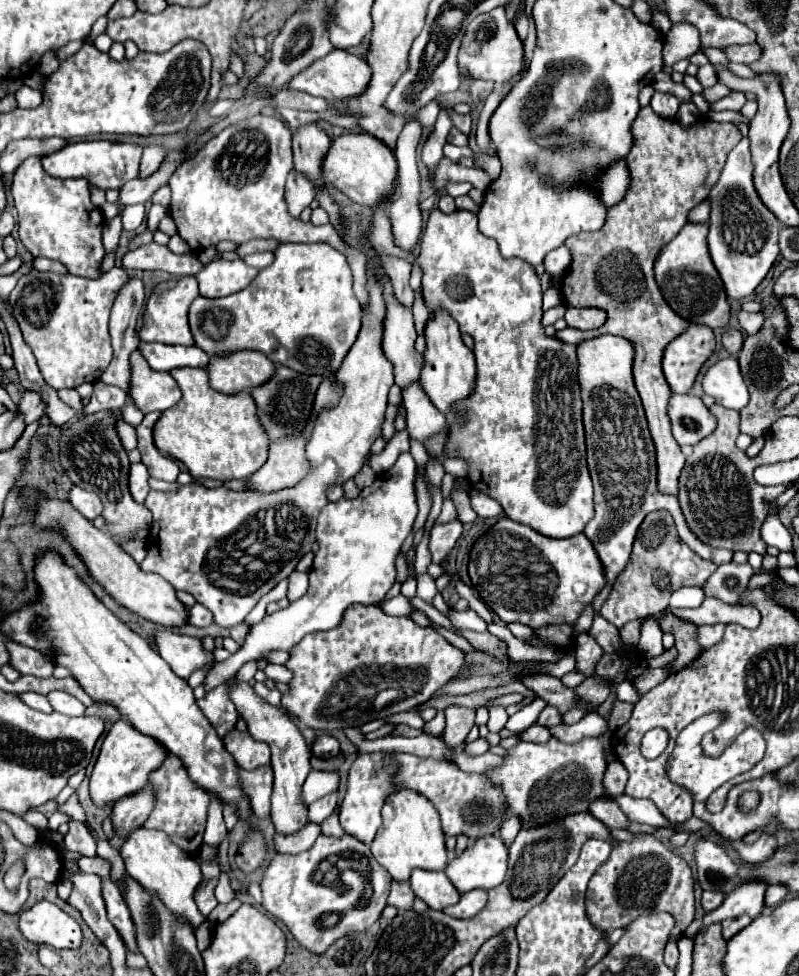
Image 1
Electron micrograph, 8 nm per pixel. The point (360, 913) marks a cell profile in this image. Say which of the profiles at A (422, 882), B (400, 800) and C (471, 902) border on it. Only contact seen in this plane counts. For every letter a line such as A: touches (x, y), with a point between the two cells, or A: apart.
A: apart
B: touches (379, 863)
C: apart

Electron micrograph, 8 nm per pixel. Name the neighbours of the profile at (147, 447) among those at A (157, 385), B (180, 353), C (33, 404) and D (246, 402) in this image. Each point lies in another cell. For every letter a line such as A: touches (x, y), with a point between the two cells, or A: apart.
A: touches (152, 411)
B: apart
C: apart
D: touches (154, 442)

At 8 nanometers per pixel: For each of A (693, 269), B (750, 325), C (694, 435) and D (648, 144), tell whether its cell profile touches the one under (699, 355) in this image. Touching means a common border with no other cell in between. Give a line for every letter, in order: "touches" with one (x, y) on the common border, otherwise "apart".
A: touches (702, 324)
B: apart
C: touches (680, 393)
D: touches (662, 356)

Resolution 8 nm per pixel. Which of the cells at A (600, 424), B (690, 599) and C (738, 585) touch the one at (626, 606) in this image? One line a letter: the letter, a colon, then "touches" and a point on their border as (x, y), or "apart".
A: touches (678, 535)
B: touches (682, 587)
C: touches (709, 577)

